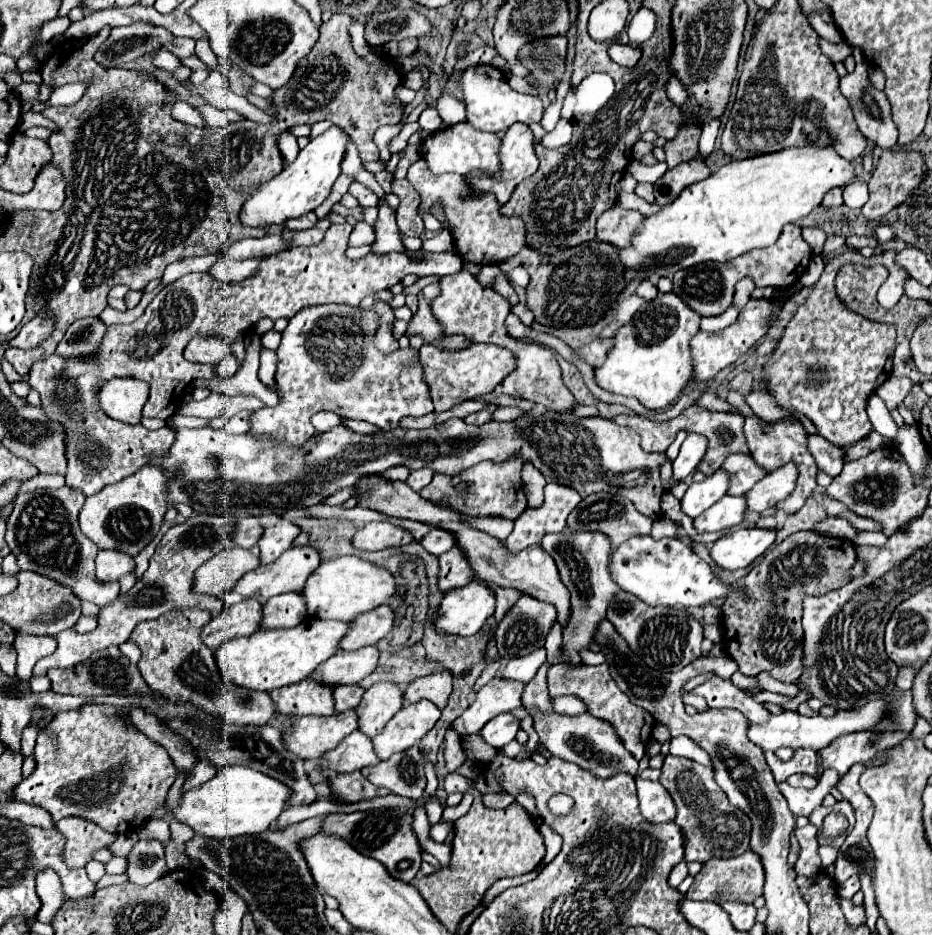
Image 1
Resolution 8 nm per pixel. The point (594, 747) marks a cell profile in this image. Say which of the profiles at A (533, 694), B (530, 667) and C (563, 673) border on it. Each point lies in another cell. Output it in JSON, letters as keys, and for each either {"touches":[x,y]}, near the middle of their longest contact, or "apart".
{"A":{"touches":[539,708]},"B":"apart","C":{"touches":[616,734]}}

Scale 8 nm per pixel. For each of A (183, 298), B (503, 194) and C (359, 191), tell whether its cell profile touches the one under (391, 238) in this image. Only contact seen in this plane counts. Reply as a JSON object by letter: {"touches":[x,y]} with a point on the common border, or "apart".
{"A":{"touches":[386,252]},"B":"apart","C":{"touches":[376,198]}}

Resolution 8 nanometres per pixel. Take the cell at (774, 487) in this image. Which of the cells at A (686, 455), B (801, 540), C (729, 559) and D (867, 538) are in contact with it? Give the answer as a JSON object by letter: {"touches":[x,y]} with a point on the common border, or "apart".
{"A":"apart","B":"apart","C":"apart","D":"apart"}

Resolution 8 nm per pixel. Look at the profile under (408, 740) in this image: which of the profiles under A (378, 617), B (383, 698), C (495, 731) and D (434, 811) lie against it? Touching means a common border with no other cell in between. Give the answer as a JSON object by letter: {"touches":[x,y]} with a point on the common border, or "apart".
{"A":"apart","B":{"touches":[388,721]},"C":"apart","D":"apart"}

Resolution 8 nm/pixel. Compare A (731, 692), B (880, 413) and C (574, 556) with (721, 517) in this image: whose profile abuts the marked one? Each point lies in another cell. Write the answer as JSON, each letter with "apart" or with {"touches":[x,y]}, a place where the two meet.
{"A":"apart","B":"apart","C":"apart"}

